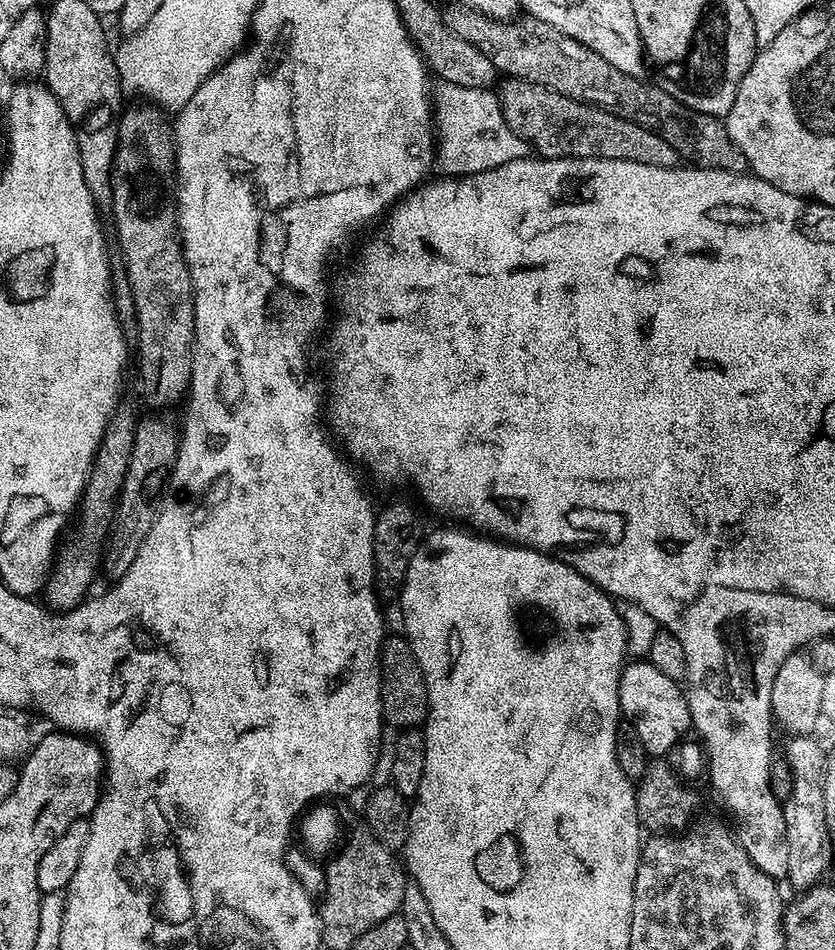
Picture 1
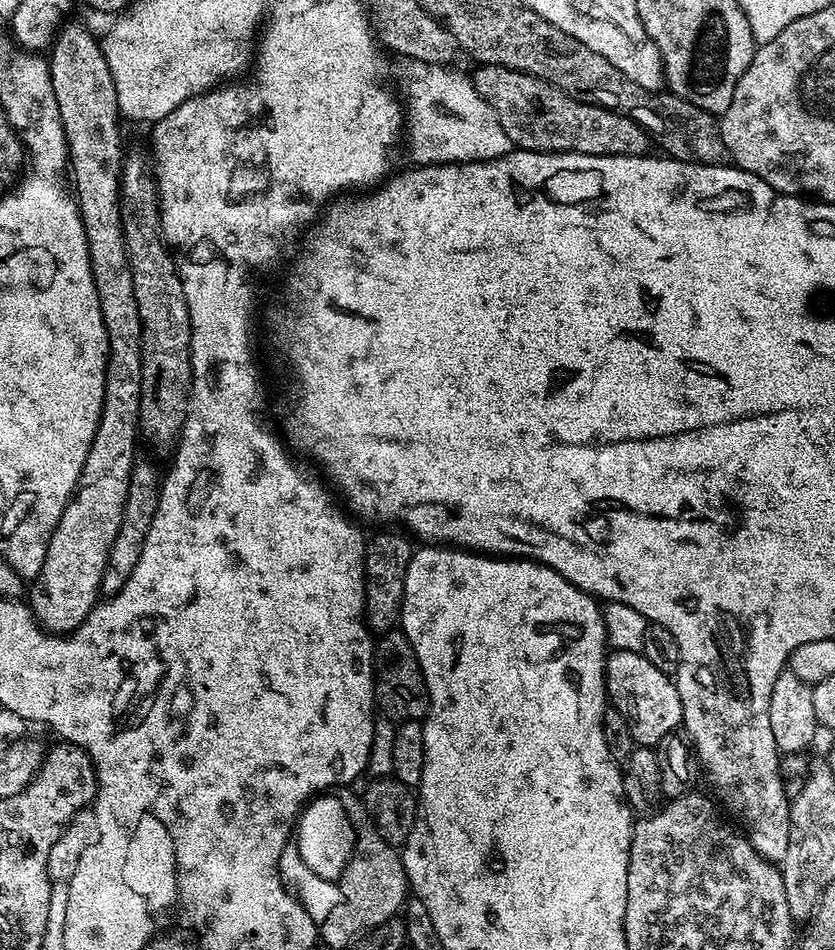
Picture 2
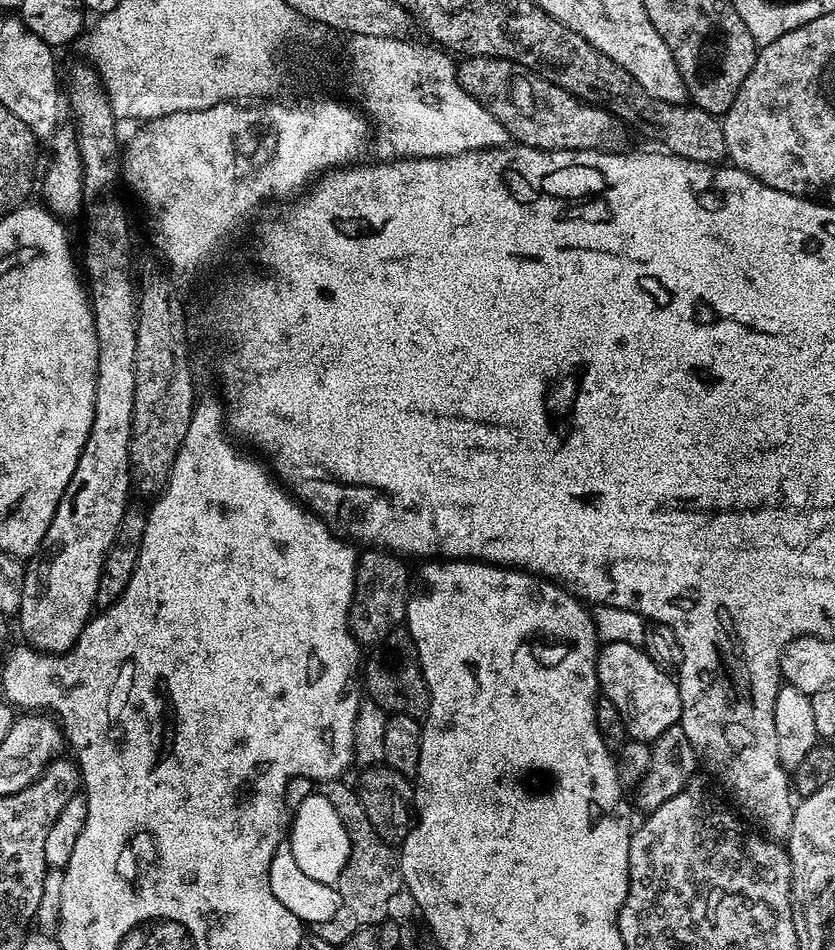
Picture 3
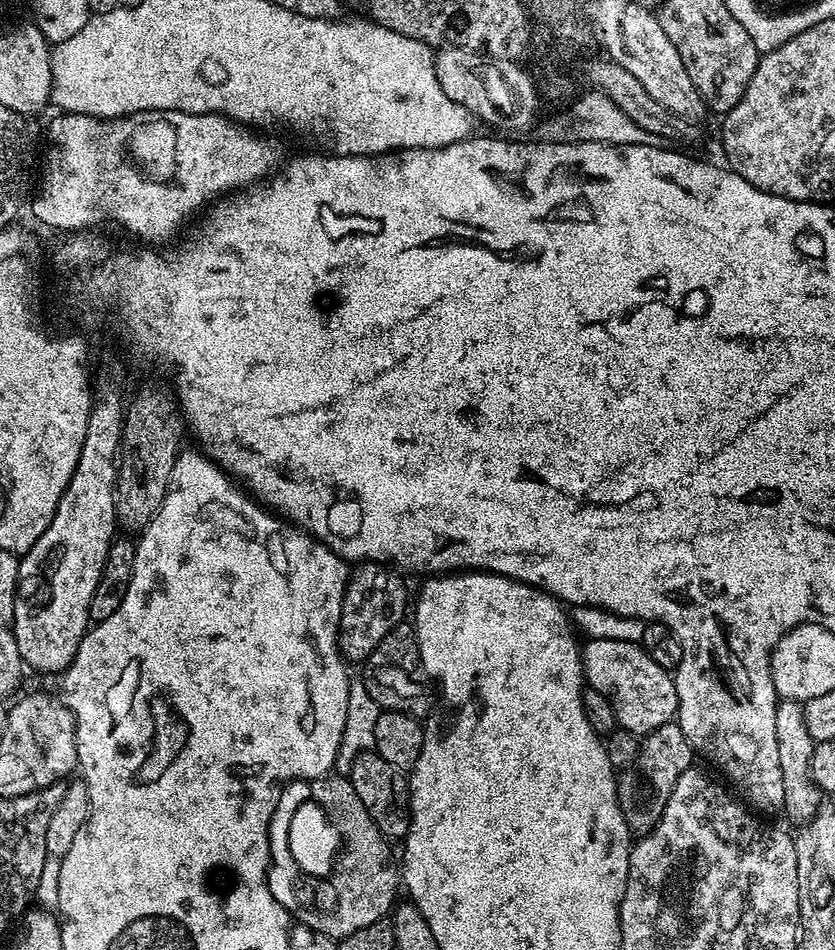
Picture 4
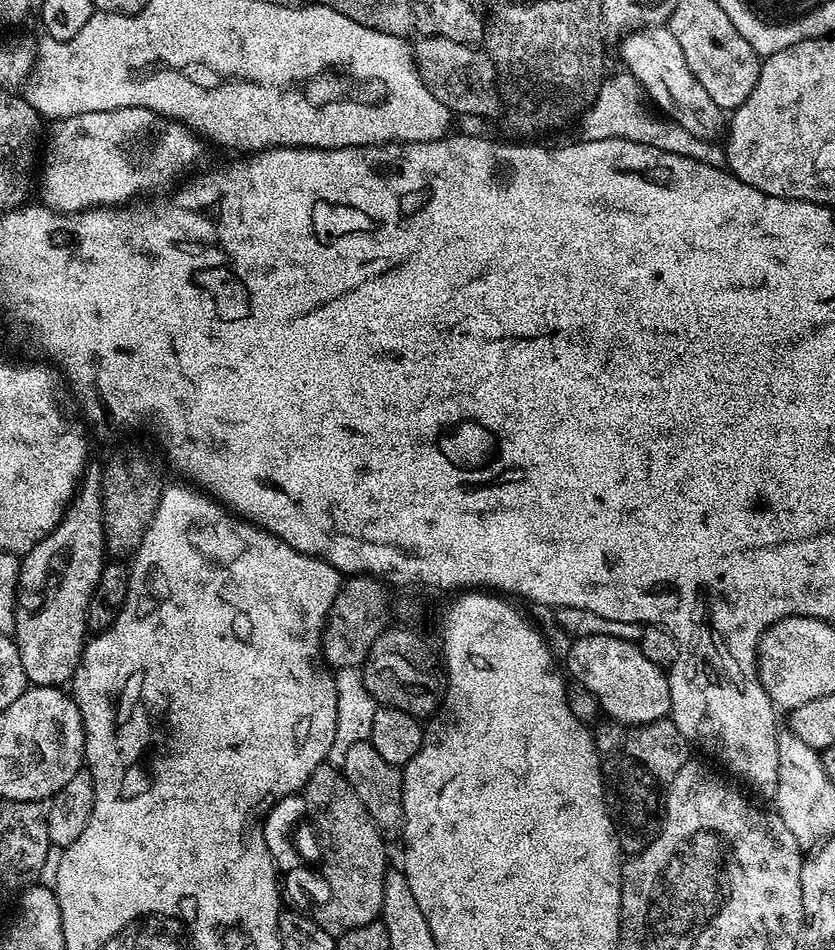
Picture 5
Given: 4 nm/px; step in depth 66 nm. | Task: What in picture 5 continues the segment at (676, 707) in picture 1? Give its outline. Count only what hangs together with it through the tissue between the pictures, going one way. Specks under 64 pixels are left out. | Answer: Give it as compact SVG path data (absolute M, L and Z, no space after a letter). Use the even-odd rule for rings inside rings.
M614 634L606 636L582 636L571 641L572 649L568 652L568 668L572 676L588 692L596 695L596 700L605 708L607 715L619 720L625 726L649 724L655 720L665 719L671 713L670 686L665 669L659 664L650 662L646 654L642 654L639 643L623 640Z

